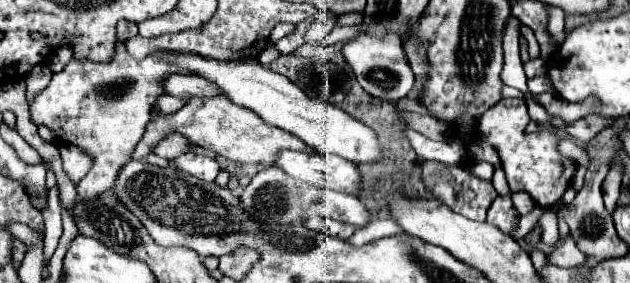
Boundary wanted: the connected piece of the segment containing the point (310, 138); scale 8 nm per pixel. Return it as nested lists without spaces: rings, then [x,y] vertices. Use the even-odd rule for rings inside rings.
[[[166,51],[166,59],[184,69],[196,71],[200,77],[216,83],[232,103],[256,111],[262,119],[266,119],[266,123],[296,135],[308,147],[314,147],[320,153],[338,155],[356,165],[376,163],[380,159],[382,151],[374,129],[366,127],[364,123],[358,123],[358,119],[346,115],[340,107],[334,107],[332,103],[322,103],[322,99],[310,99],[290,79],[280,73],[274,73],[268,67],[262,67],[258,63],[226,63],[192,53],[170,55],[170,51]]]

